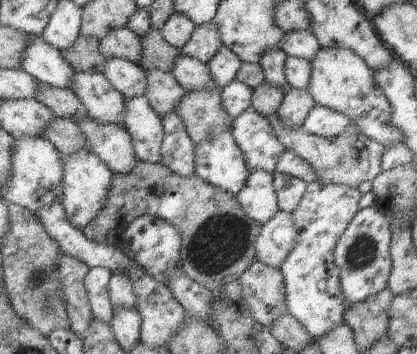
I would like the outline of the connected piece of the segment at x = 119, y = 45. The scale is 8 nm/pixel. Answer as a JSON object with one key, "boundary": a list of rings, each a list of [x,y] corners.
{"boundary":[[[127,26],[110,31],[99,41],[100,54],[105,59],[121,58],[139,65],[142,52],[139,39]]]}

